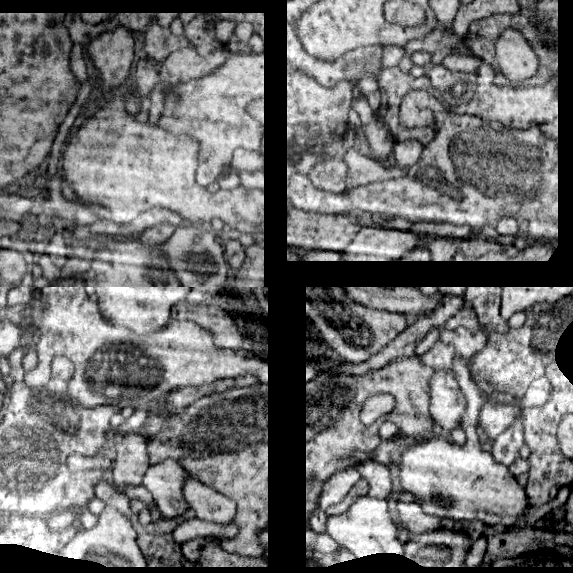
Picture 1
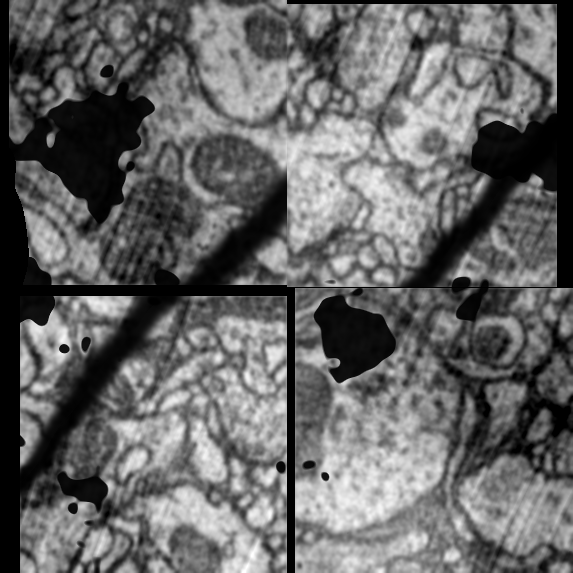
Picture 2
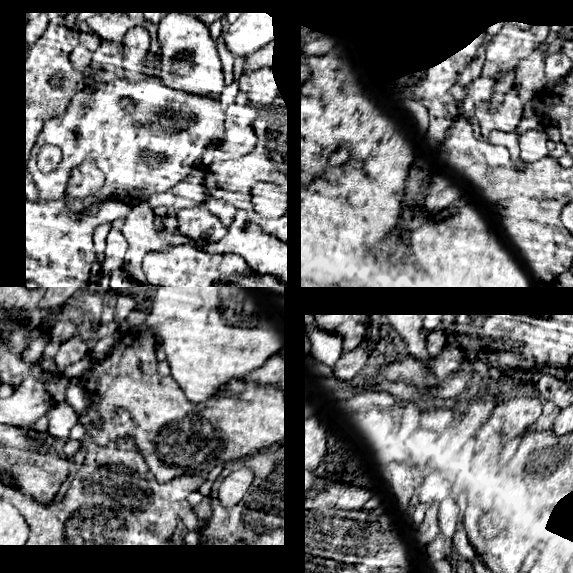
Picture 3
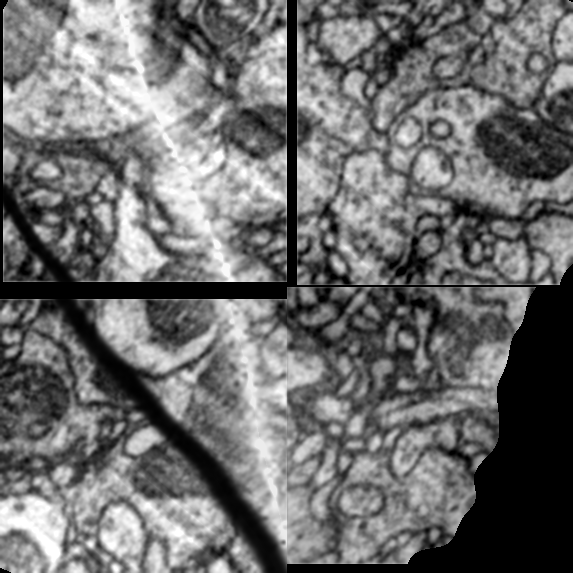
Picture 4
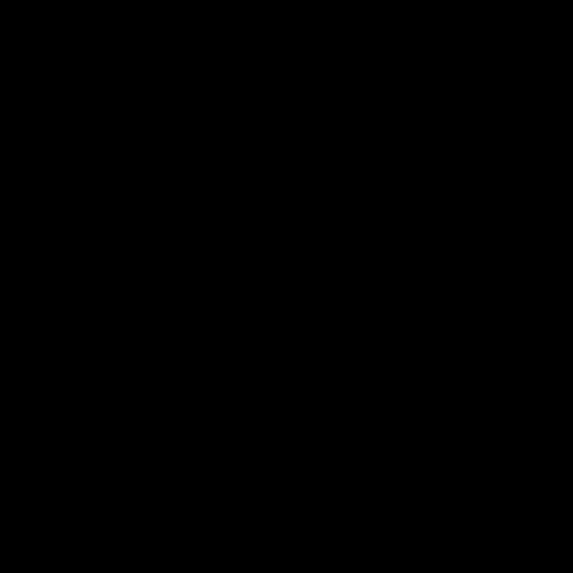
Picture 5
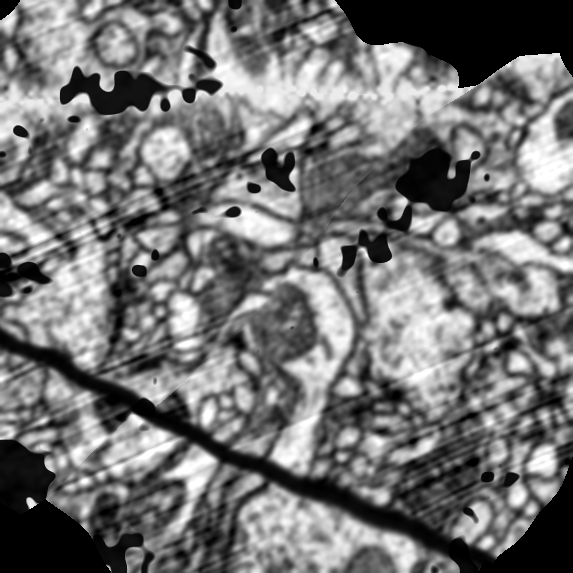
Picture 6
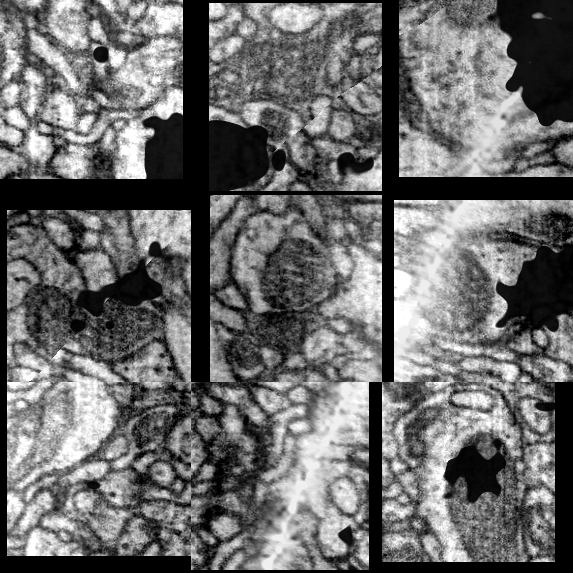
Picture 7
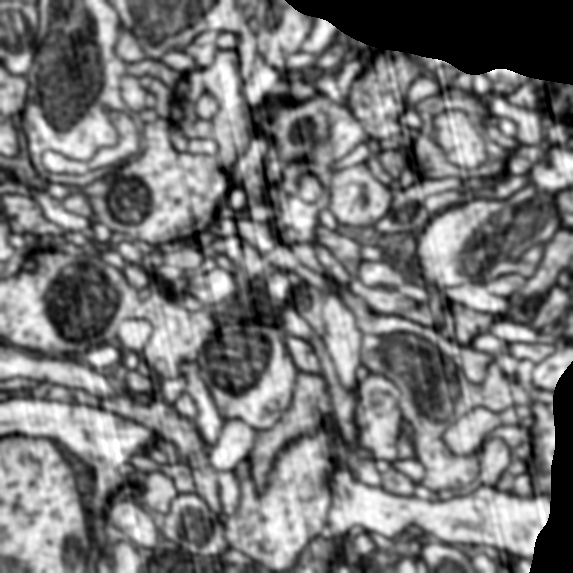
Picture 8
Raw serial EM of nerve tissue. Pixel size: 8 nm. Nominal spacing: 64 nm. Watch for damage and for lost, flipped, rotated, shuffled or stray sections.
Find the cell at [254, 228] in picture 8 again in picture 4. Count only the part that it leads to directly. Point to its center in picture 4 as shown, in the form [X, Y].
[308, 295]

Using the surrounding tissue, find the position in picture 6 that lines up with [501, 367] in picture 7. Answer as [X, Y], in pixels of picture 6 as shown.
[51, 398]

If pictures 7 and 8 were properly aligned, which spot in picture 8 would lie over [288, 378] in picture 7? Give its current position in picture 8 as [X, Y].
[260, 260]

